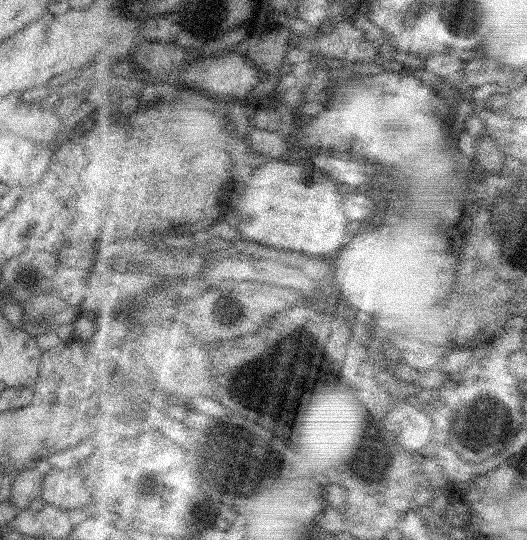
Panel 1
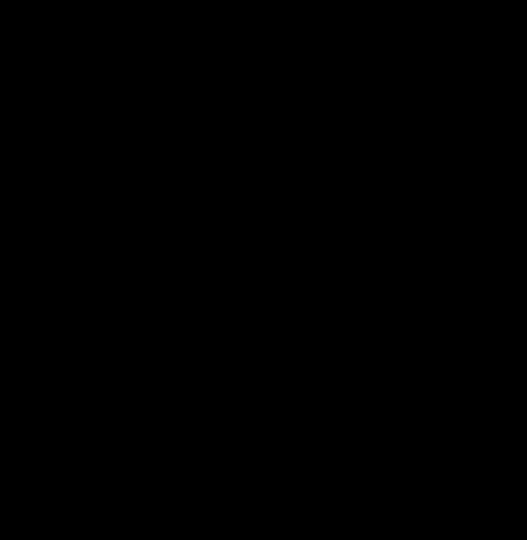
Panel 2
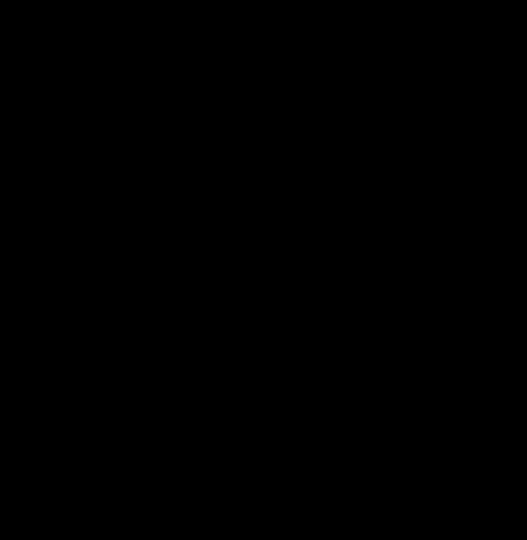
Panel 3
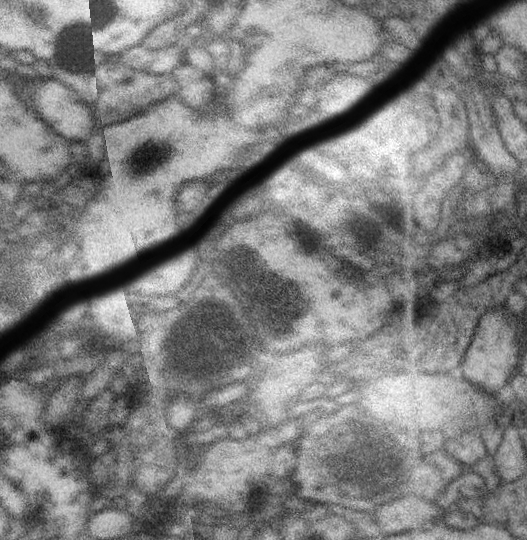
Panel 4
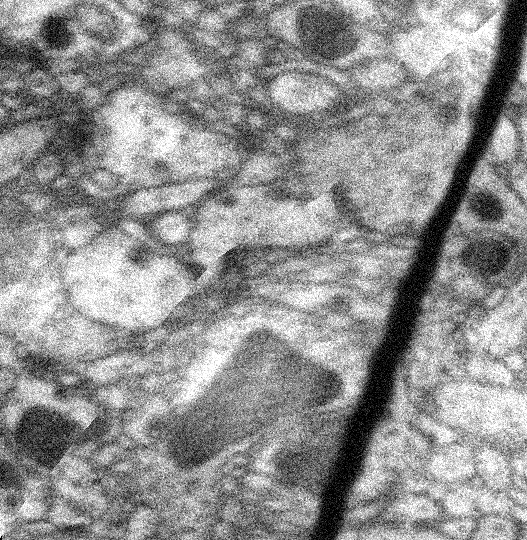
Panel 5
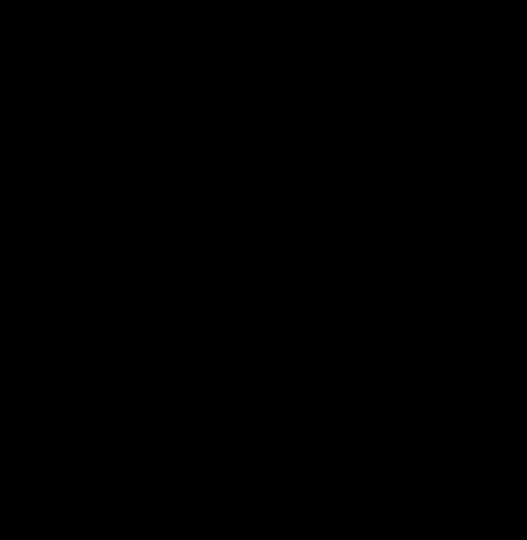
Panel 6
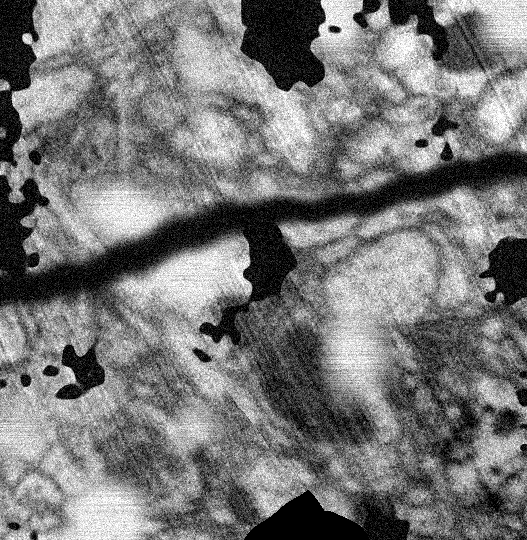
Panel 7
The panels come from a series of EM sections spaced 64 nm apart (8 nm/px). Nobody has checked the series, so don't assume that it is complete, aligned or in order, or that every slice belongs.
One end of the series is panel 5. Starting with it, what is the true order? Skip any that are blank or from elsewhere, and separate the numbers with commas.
5, 1, 7, 4

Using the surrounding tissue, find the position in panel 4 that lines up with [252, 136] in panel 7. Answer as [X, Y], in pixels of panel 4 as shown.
[303, 89]

